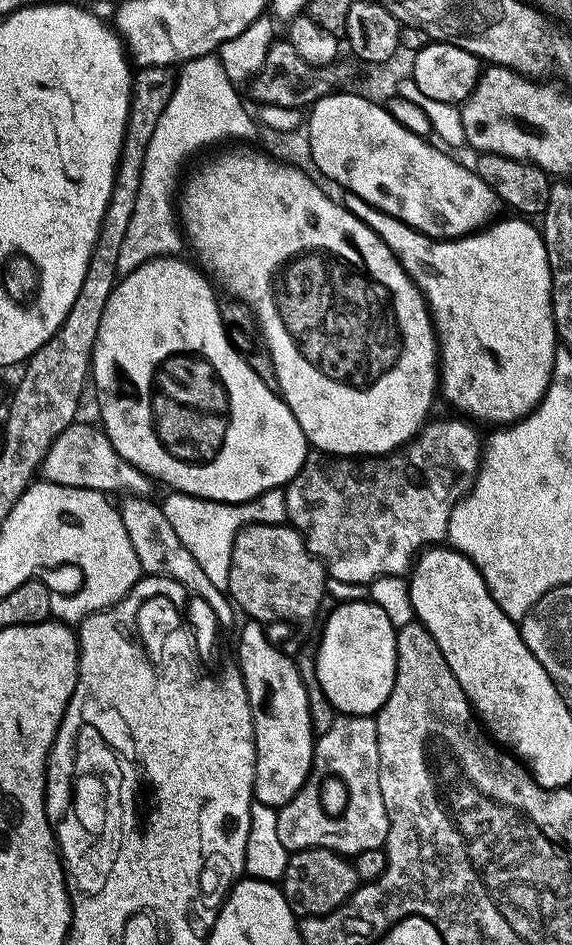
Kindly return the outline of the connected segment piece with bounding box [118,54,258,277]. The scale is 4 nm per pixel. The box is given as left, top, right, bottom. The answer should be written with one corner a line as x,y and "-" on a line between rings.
219,55
199,57
179,69
176,89
166,106
166,114
162,114
162,122
158,122
158,130
154,130
154,138
146,150
146,170
142,170
142,190
138,190
138,206
134,206
134,218
130,218
130,230
126,230
126,242
122,242
122,254
118,258
118,273
121,277
134,274
152,260
176,258
183,253
180,251
185,251
186,237
174,203
184,163
203,148
212,148
223,140
248,140
258,131
253,113
248,108
244,109
244,100
236,90
237,85
227,76

